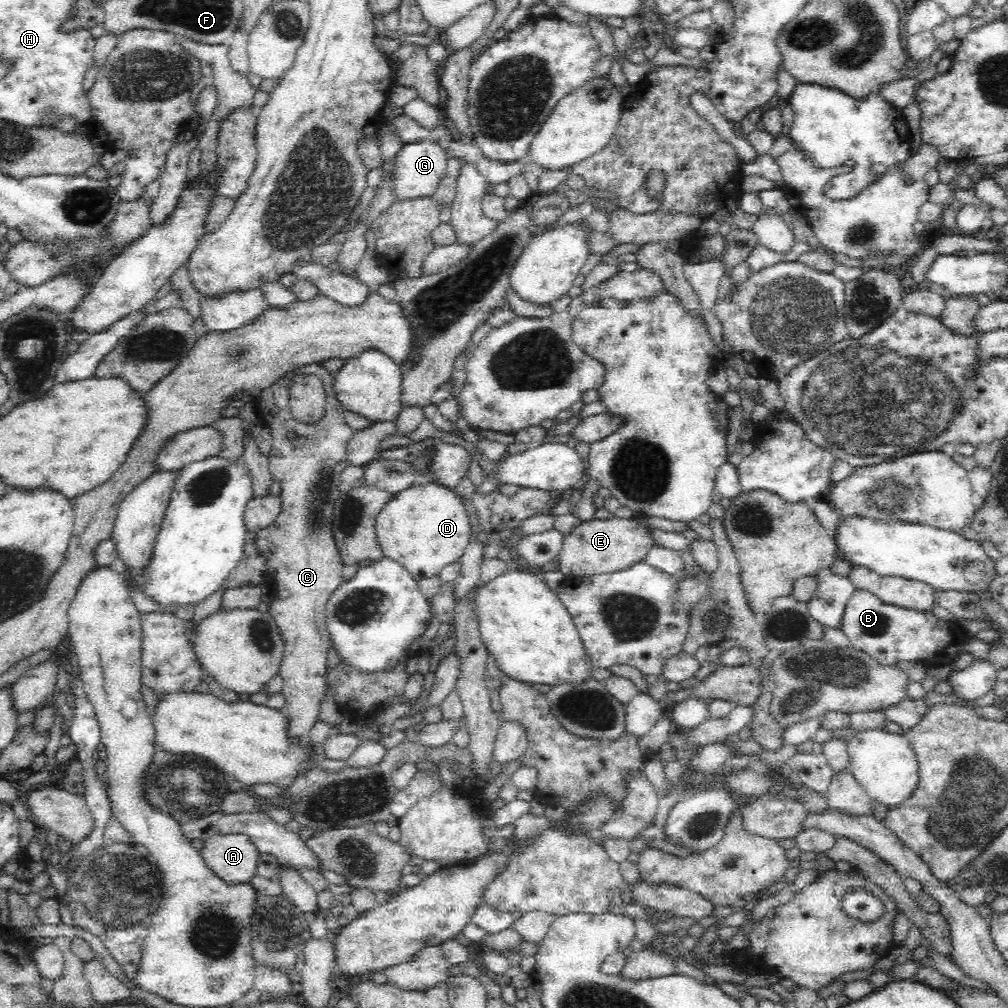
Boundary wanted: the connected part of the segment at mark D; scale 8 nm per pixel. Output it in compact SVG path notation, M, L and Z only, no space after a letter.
M432 482L394 493L379 510L374 530L383 556L397 562L414 578L438 576L444 566L458 561L472 534L468 507L456 492Z

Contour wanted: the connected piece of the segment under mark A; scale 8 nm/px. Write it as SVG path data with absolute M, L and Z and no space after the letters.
M246 834L212 835L204 840L201 855L210 870L228 884L250 884L260 851Z

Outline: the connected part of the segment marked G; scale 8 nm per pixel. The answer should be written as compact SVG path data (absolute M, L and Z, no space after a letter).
M422 138L416 142L404 144L397 154L396 171L393 173L394 191L401 200L432 197L442 180L446 179L449 152L442 144L432 138Z

